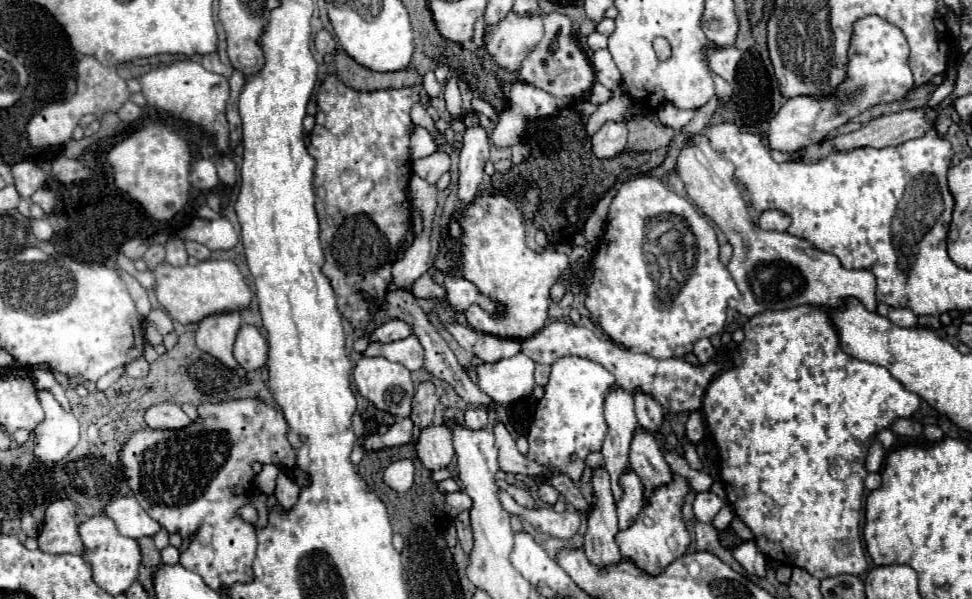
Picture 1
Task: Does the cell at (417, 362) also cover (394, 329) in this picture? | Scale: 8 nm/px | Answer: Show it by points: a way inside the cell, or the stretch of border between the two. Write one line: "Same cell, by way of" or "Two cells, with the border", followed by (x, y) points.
Two cells, with the border (370, 341), (379, 341), (386, 343), (396, 342), (397, 340), (408, 338), (409, 336), (411, 336), (411, 334), (414, 334)

